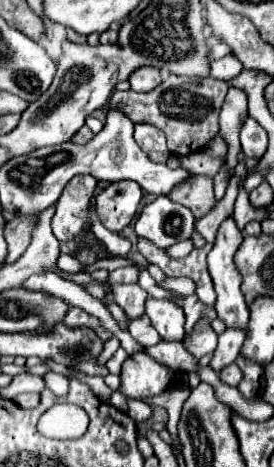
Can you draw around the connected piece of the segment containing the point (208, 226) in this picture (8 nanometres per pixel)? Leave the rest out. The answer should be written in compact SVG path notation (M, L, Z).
M234 175L230 179L223 199L218 201L214 209L195 223L196 231L206 239L207 243L214 243L220 225L233 213L239 185L242 181L244 181L244 177Z

